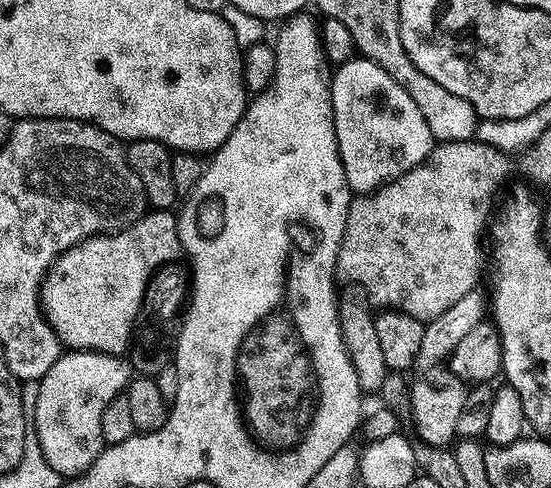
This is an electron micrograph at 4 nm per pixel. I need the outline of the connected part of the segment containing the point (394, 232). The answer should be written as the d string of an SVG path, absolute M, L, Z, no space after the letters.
M470 140L467 142L443 142L434 145L433 151L426 156L423 161L408 170L406 174L400 174L399 177L391 179L384 186L379 186L368 194L357 194L349 203L349 215L347 224L343 232L341 247L337 253L336 273L341 274L349 284L360 284L365 289L370 303L377 308L388 308L400 311L402 314L410 314L421 322L428 323L433 318L443 315L453 304L458 303L460 299L471 289L479 286L481 281L481 265L485 262L485 254L481 251L481 237L486 237L487 227L490 225L491 217L489 213L493 210L493 197L497 194L497 189L505 182L505 177L509 174L510 155L504 150L497 150L493 146L478 141Z

